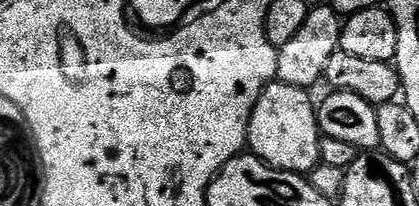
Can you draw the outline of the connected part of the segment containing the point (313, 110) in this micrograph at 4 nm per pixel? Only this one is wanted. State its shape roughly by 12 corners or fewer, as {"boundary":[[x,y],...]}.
{"boundary":[[276,80],[249,121],[248,149],[276,170],[321,162],[309,90]]}

